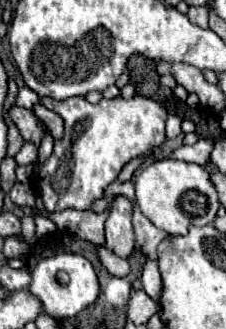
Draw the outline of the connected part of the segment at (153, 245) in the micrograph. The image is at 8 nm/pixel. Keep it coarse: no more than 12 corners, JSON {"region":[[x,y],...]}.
{"region":[[133,209],[137,245],[157,261],[157,245],[171,235]]}

